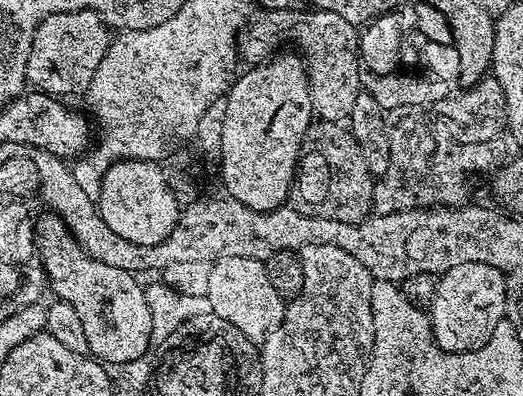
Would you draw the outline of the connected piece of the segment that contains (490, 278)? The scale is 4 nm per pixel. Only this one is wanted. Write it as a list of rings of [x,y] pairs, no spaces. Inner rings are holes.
[[[463,262],[463,266],[451,266],[451,270],[440,273],[437,281],[437,289],[435,290],[435,298],[431,302],[431,306],[427,309],[430,325],[433,327],[433,341],[438,344],[445,352],[470,352],[471,350],[479,350],[491,338],[491,334],[497,331],[498,324],[502,323],[507,316],[507,277],[505,273],[500,272],[495,266],[487,266],[479,262]]]

